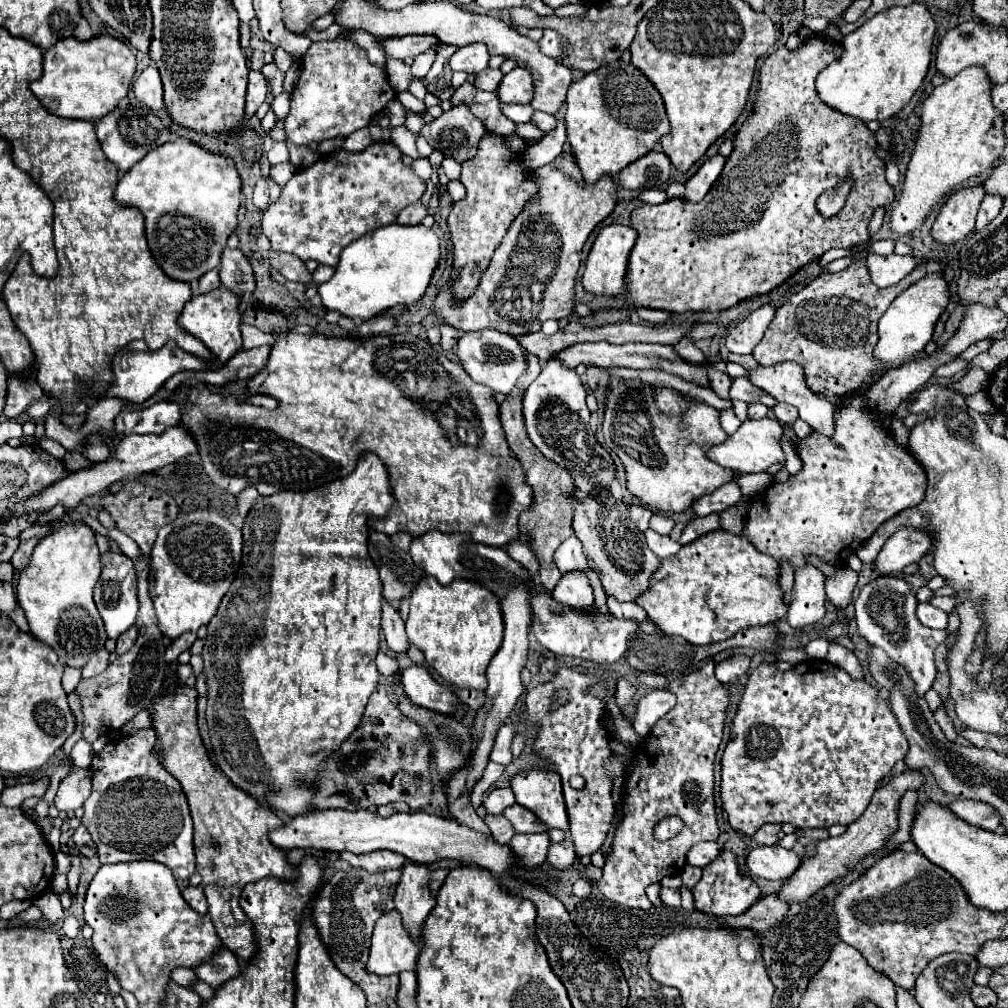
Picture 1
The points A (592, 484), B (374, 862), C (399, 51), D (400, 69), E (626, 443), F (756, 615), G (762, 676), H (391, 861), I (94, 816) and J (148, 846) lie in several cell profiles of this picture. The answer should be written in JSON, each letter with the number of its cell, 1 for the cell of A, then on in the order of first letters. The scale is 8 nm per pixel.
{"A":1,"B":2,"C":3,"D":4,"E":5,"F":6,"G":7,"H":2,"I":8,"J":8}

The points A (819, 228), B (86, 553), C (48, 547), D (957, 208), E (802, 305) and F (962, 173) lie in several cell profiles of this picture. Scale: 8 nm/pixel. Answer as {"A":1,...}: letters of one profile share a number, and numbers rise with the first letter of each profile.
{"A":1,"B":2,"C":2,"D":3,"E":4,"F":5}

